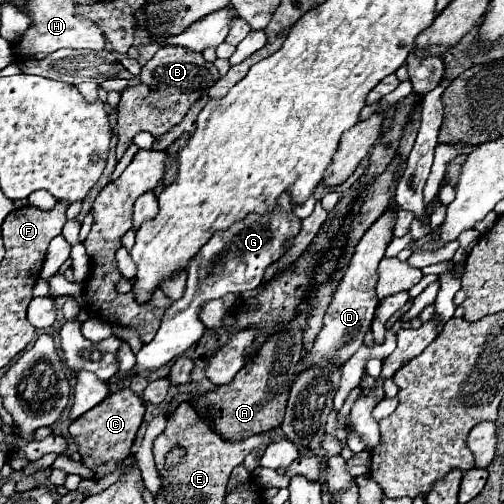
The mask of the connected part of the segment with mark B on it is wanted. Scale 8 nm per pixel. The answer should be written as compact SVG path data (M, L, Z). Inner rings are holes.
M165 45L161 47L151 61L147 61L141 69L139 75L139 85L127 87L121 93L121 101L117 105L119 109L119 119L115 127L117 135L117 147L115 147L115 157L117 161L123 157L125 149L131 145L133 135L137 131L149 131L155 137L165 135L171 127L179 125L185 113L191 109L191 105L209 89L217 83L219 73L213 63L207 63L203 55L191 53L189 49ZM155 85L155 89L151 89Z

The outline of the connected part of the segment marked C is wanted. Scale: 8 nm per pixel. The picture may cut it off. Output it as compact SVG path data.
M121 389L107 395L99 405L95 405L69 425L69 437L77 445L83 465L95 473L93 479L101 479L103 475L115 473L119 465L127 459L137 429L143 423L143 415L145 415L143 399L135 395L131 389Z

